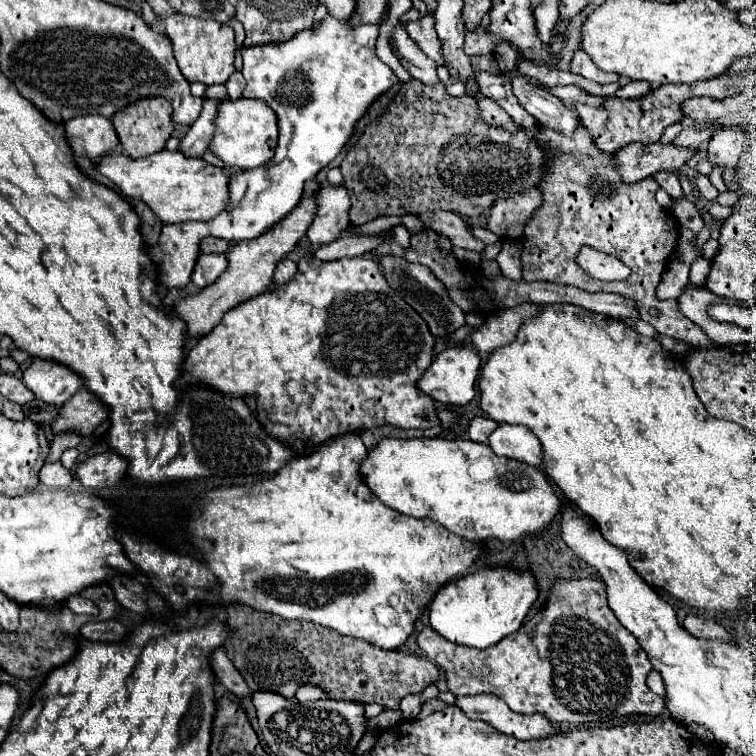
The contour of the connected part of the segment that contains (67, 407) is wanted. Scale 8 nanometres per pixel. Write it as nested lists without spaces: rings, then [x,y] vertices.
[[[79,389],[61,409],[57,419],[51,425],[53,435],[59,433],[79,433],[81,437],[89,437],[103,421],[107,419],[107,409],[101,401],[89,393],[87,389]]]

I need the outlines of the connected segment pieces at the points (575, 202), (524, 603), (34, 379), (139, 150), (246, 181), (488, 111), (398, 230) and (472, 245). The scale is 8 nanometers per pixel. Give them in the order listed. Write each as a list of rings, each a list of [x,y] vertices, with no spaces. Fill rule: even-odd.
[[[541,125],[535,137],[553,153],[553,159],[549,161],[549,173],[539,185],[543,205],[525,223],[521,255],[523,279],[573,285],[593,293],[619,293],[637,303],[641,319],[653,325],[657,333],[685,341],[693,347],[713,347],[709,337],[705,337],[705,333],[679,311],[677,301],[657,301],[655,297],[655,287],[659,285],[679,239],[675,217],[655,201],[659,189],[657,181],[647,177],[645,181],[637,181],[637,185],[621,185],[617,171],[605,161],[603,151],[593,145],[593,139],[583,127],[577,137],[561,137],[561,133],[553,133]],[[579,245],[617,253],[617,257],[631,269],[631,275],[619,283],[591,279],[581,273],[575,263]],[[651,307],[657,307],[659,315],[651,315]]]
[[[485,567],[465,577],[447,583],[433,599],[429,621],[431,627],[443,635],[445,639],[457,645],[469,645],[477,649],[485,649],[495,645],[503,637],[515,633],[531,605],[537,601],[539,589],[537,579],[531,571],[513,569],[513,567]],[[521,573],[521,575],[519,575]]]
[[[43,359],[31,361],[31,365],[23,371],[23,383],[35,393],[35,399],[55,407],[61,407],[81,387],[79,375],[71,369]]]
[[[161,97],[145,99],[145,101],[139,101],[137,105],[131,105],[129,109],[121,109],[121,113],[113,117],[113,125],[117,129],[117,135],[125,153],[131,159],[141,159],[141,157],[147,157],[165,149],[165,143],[173,135],[173,129],[175,129],[175,121],[171,115],[173,115],[173,109],[169,101]]]
[[[389,5],[381,13],[381,21],[373,23],[373,25],[371,23],[353,25],[351,19],[339,21],[337,17],[325,15],[319,25],[293,35],[285,43],[243,49],[243,69],[241,71],[247,81],[243,95],[251,97],[251,99],[265,99],[271,105],[271,109],[277,113],[277,119],[279,119],[279,143],[275,149],[275,157],[259,169],[233,173],[231,183],[229,183],[229,191],[231,191],[229,207],[223,213],[219,213],[217,217],[213,217],[211,221],[207,221],[207,223],[197,223],[197,221],[187,223],[185,221],[185,223],[177,223],[177,225],[163,225],[159,243],[149,249],[149,255],[155,259],[155,263],[159,267],[157,279],[161,285],[171,289],[171,287],[185,287],[191,281],[191,271],[199,257],[199,241],[203,237],[213,235],[213,237],[221,237],[227,241],[255,239],[297,207],[297,203],[303,195],[305,181],[313,179],[325,165],[329,165],[343,151],[343,147],[349,143],[359,119],[363,119],[367,115],[369,107],[385,91],[389,91],[391,87],[395,87],[399,83],[399,77],[395,75],[395,71],[391,67],[387,67],[375,53],[379,27],[387,19],[389,19]]]
[[[475,93],[473,95],[479,103],[479,109],[481,109],[481,117],[489,123],[489,125],[497,125],[497,127],[503,127],[503,129],[511,129],[511,131],[517,131],[521,129],[519,125],[515,125],[511,121],[511,117],[505,113],[505,109],[501,109],[501,105],[497,105],[495,101],[483,97],[481,93]]]
[[[397,225],[395,229],[393,229],[393,241],[397,243],[397,245],[401,245],[403,249],[407,249],[409,247],[409,231],[407,231],[407,227],[403,227],[403,225]]]
[[[437,211],[437,213],[421,213],[419,215],[421,221],[433,229],[435,233],[443,233],[451,239],[451,243],[455,247],[463,247],[463,249],[473,249],[477,253],[483,253],[485,249],[485,243],[479,241],[471,229],[469,229],[469,223],[459,217],[457,213],[445,213],[445,211]]]

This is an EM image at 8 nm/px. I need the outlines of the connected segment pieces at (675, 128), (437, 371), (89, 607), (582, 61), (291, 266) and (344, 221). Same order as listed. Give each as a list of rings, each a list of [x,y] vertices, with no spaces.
[[[675,123],[675,125],[669,125],[665,131],[663,131],[663,135],[661,135],[661,139],[659,139],[659,143],[663,143],[663,145],[671,145],[673,141],[675,141],[675,137],[681,133],[681,123]]]
[[[451,347],[435,357],[425,377],[421,377],[419,387],[435,401],[449,403],[449,405],[465,405],[475,397],[475,381],[479,375],[479,367],[481,367],[481,357],[477,351],[467,347]]]
[[[75,595],[75,597],[67,599],[67,607],[77,615],[97,615],[99,613],[97,605],[93,601],[81,597],[81,595]]]
[[[583,49],[575,51],[575,57],[573,57],[569,69],[573,73],[579,73],[579,75],[595,81],[595,83],[601,83],[601,85],[605,85],[605,83],[617,83],[619,81],[617,73],[605,73],[605,71],[601,71]]]
[[[283,259],[283,261],[279,261],[279,263],[277,263],[273,279],[275,279],[277,283],[285,283],[285,281],[289,281],[289,279],[291,279],[293,271],[297,271],[297,263],[295,263],[295,261],[291,261],[291,259]]]
[[[321,185],[317,193],[315,219],[307,231],[309,241],[317,247],[339,239],[351,225],[349,207],[351,201],[345,185]]]

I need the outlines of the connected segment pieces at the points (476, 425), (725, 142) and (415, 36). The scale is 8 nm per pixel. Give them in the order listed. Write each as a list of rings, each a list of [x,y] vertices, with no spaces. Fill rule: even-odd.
[[[475,417],[467,429],[467,437],[477,443],[487,443],[489,435],[493,433],[493,429],[497,429],[497,425],[499,423],[489,417]]]
[[[717,129],[709,141],[707,157],[713,163],[713,167],[719,169],[737,169],[741,163],[741,157],[747,151],[745,145],[745,133],[741,129]]]
[[[427,13],[427,15],[423,15],[417,21],[409,21],[405,25],[405,29],[407,29],[409,37],[421,47],[421,51],[427,57],[437,61],[439,65],[445,63],[445,57],[441,53],[441,39],[435,33],[435,15],[433,13]]]

